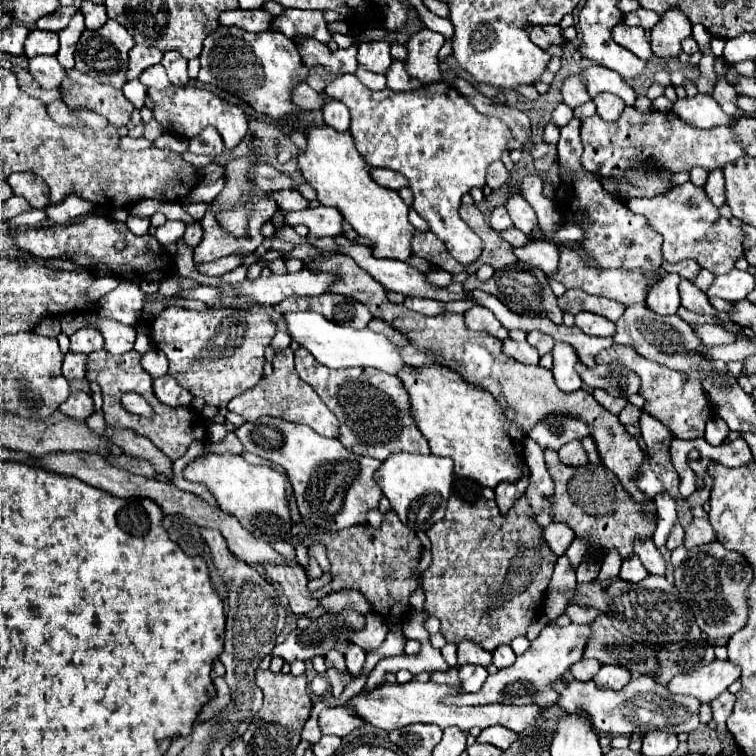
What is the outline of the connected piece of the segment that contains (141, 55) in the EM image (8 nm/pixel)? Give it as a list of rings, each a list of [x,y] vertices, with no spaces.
[[[134,45],[130,51],[130,65],[128,65],[128,81],[136,79],[148,65],[158,65],[162,59],[162,53],[156,47],[144,47]]]

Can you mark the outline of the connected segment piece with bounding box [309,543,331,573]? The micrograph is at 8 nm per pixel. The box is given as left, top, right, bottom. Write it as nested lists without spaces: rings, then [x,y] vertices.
[[[313,543],[309,548],[309,555],[317,561],[323,573],[330,572],[331,565],[326,548],[321,543]]]

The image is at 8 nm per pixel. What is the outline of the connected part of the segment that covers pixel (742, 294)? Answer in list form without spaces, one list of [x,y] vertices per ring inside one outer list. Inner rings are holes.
[[[730,271],[724,275],[716,275],[714,283],[706,291],[708,297],[720,297],[726,301],[740,301],[746,299],[746,295],[754,289],[754,277],[748,271]]]

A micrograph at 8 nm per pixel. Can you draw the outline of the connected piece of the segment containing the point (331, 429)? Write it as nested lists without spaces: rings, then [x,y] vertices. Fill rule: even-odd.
[[[288,347],[288,349],[278,351],[272,359],[272,365],[274,365],[272,375],[264,375],[256,383],[256,387],[234,397],[228,403],[228,409],[242,415],[246,421],[256,421],[262,415],[270,415],[270,417],[280,417],[280,419],[286,419],[292,423],[304,423],[324,437],[340,437],[336,415],[322,403],[322,399],[316,395],[316,391],[296,375],[292,349]]]

